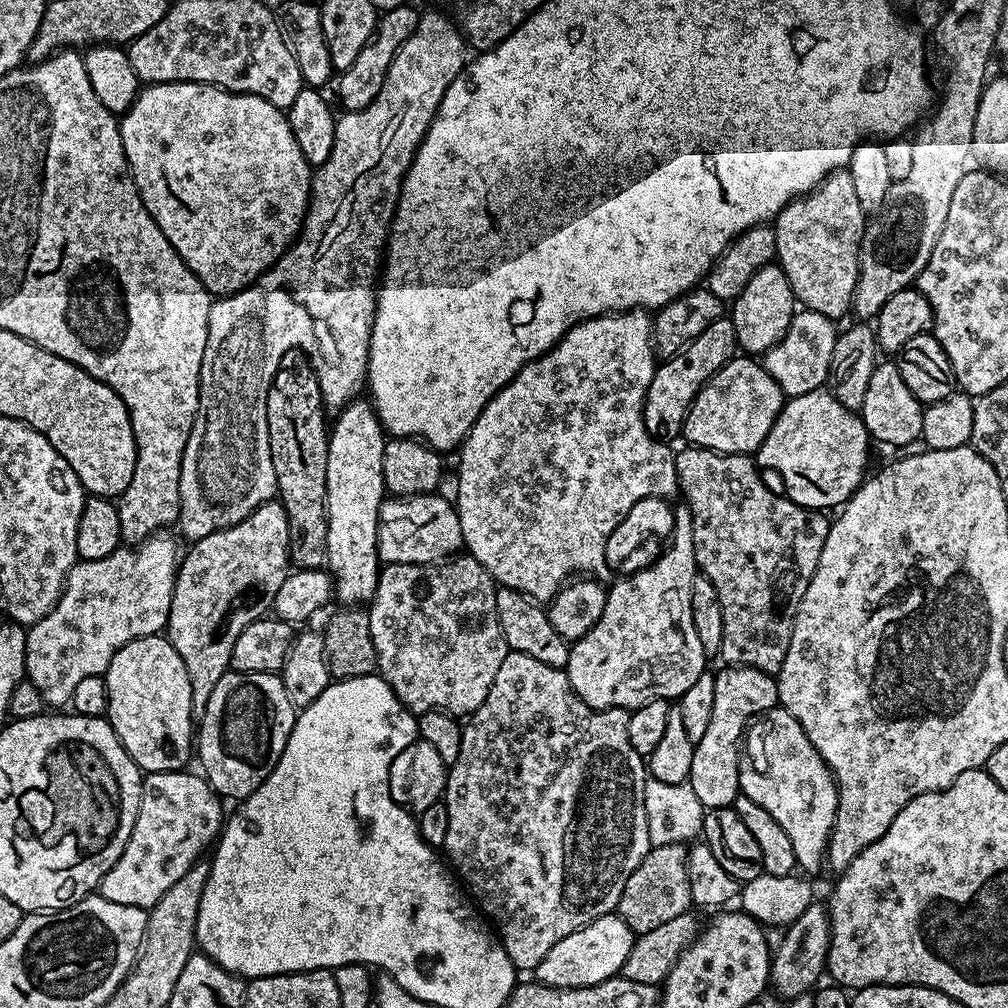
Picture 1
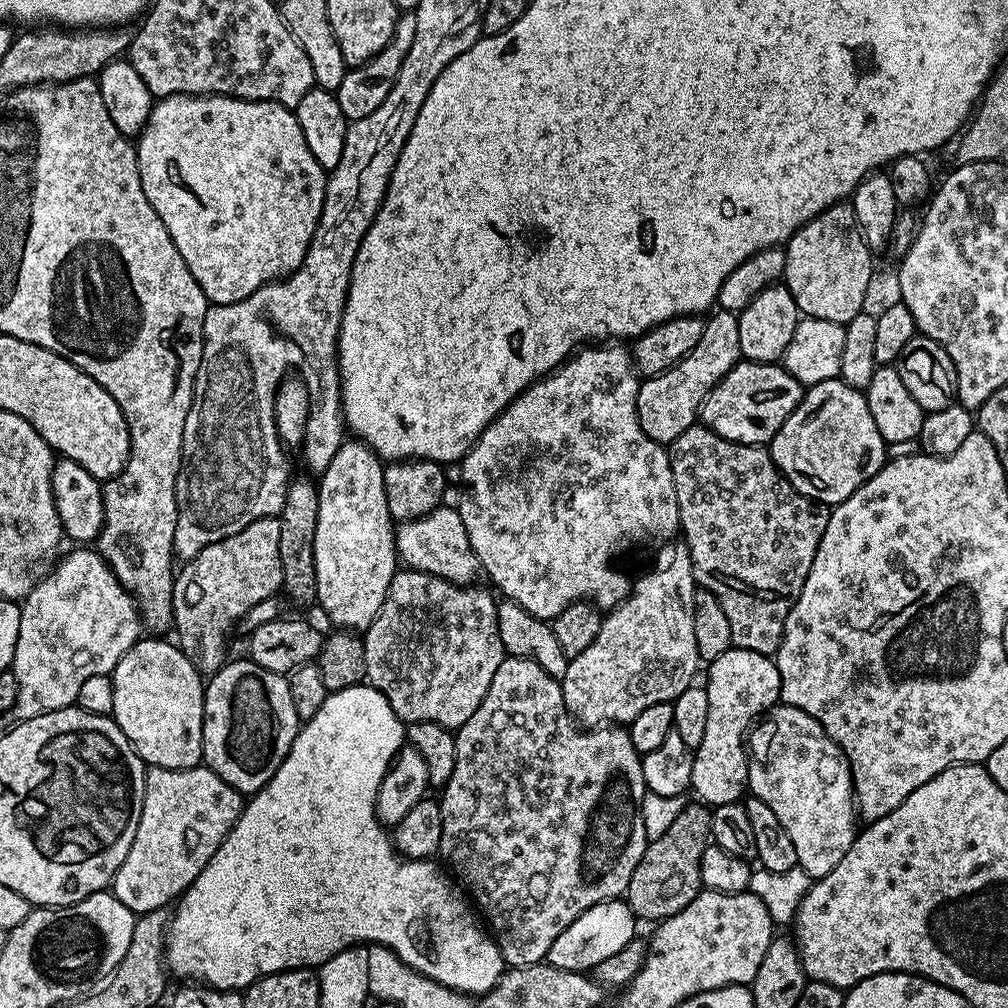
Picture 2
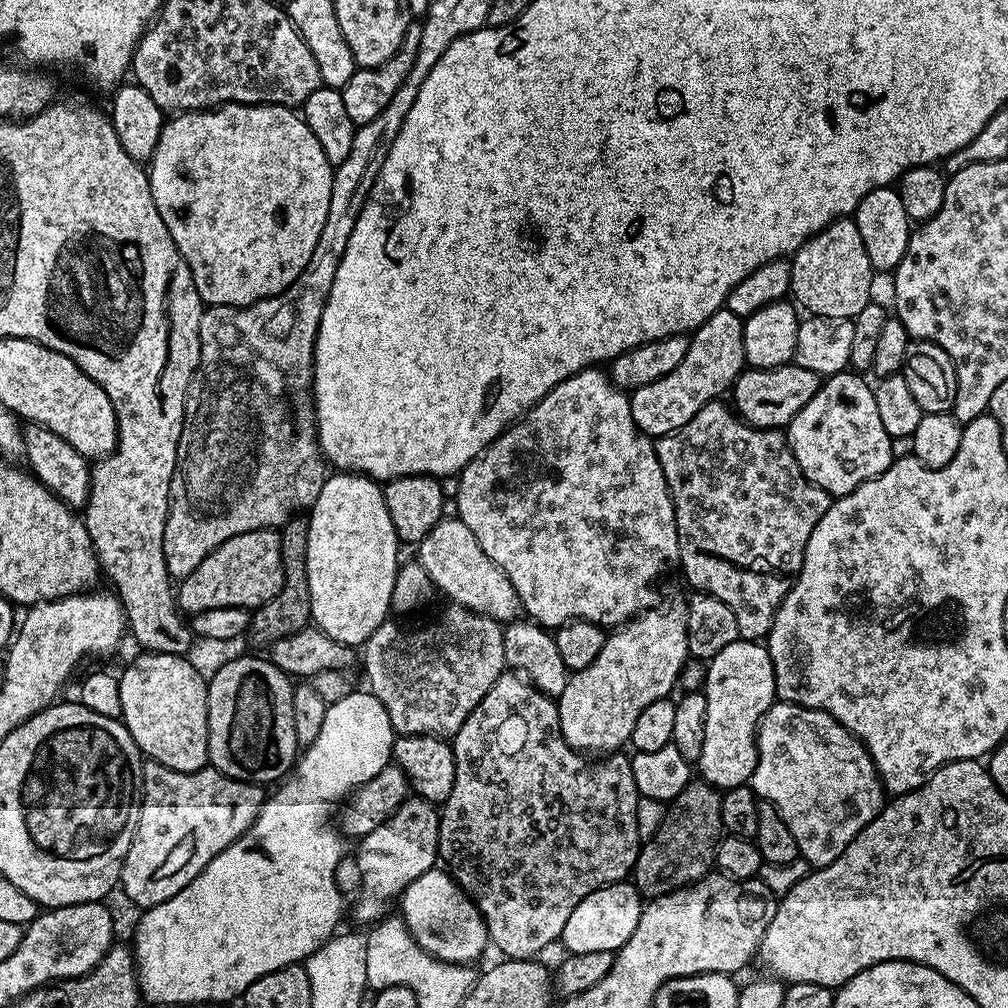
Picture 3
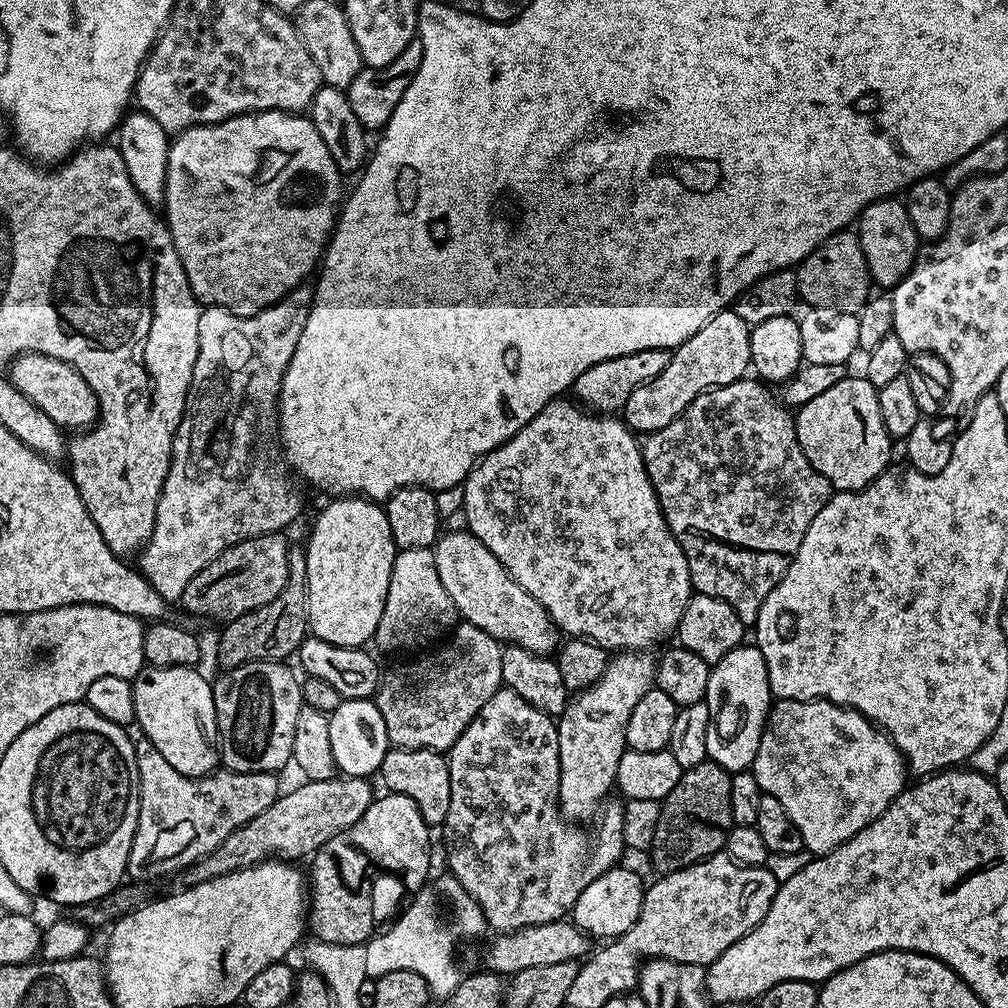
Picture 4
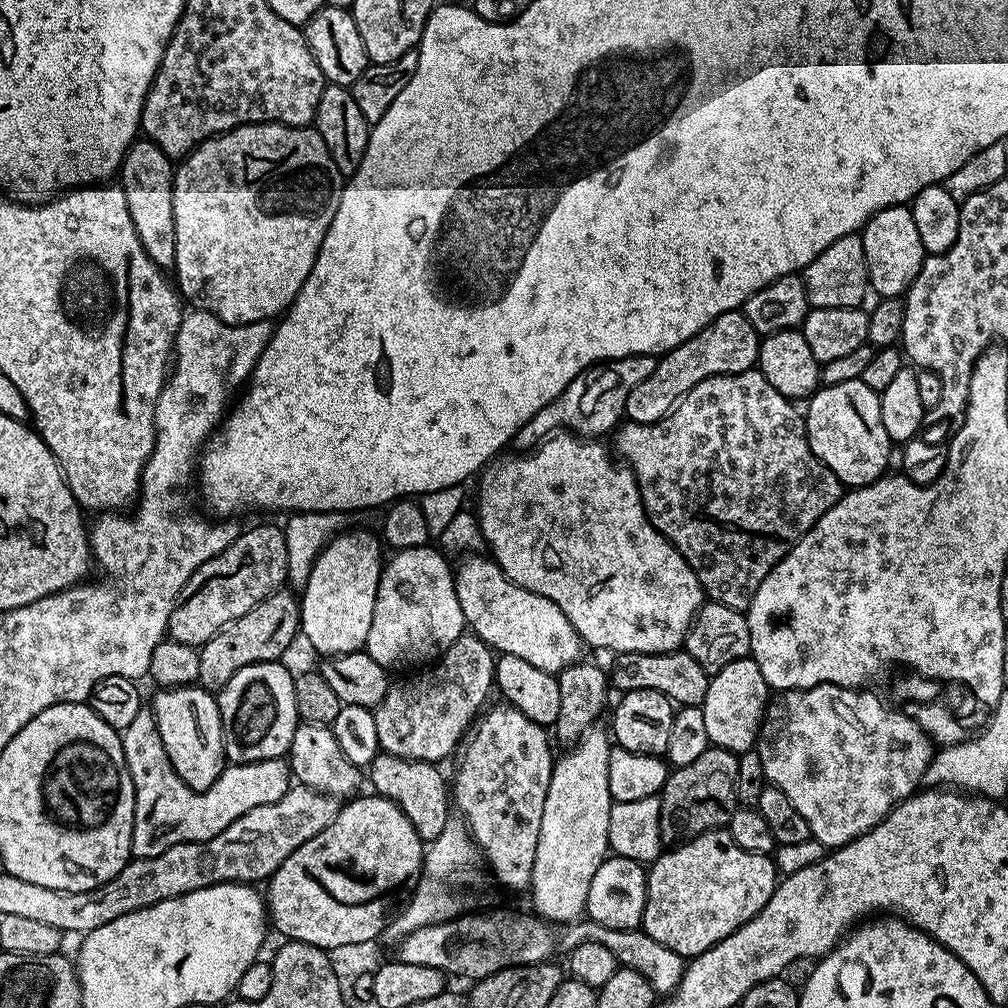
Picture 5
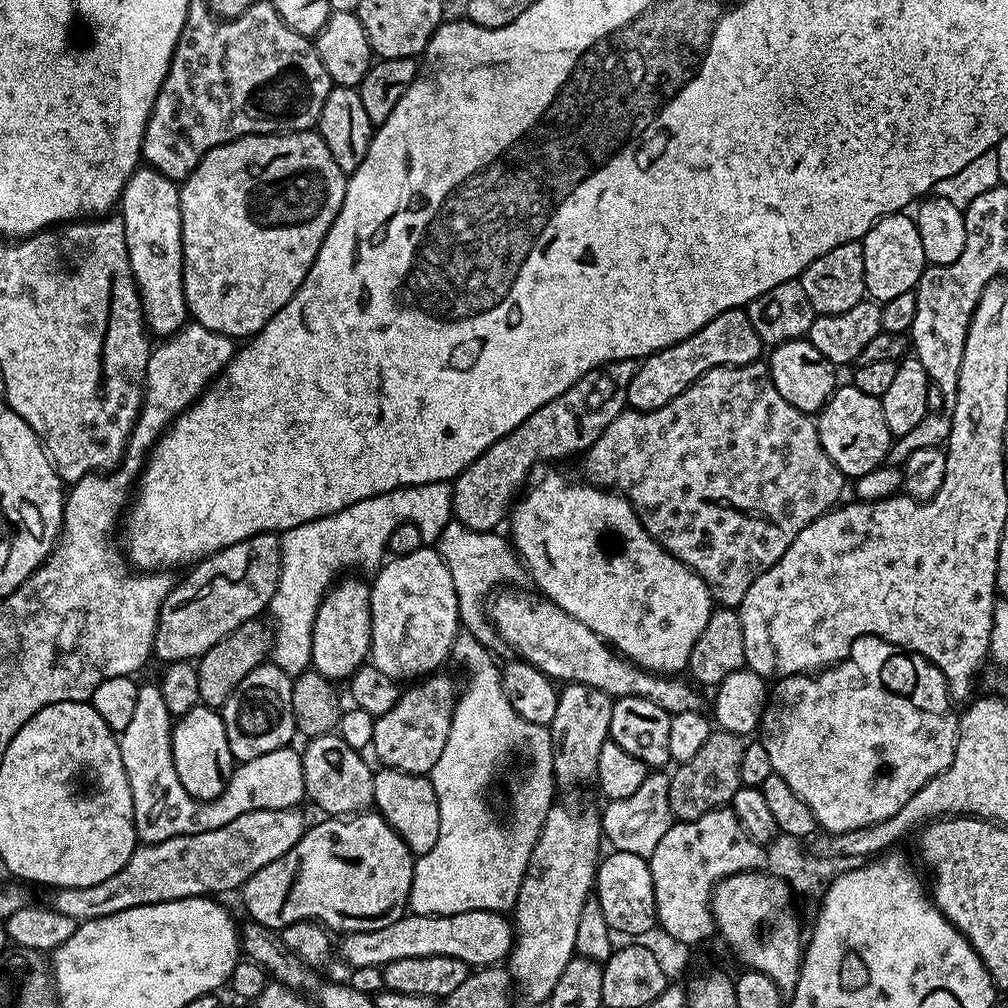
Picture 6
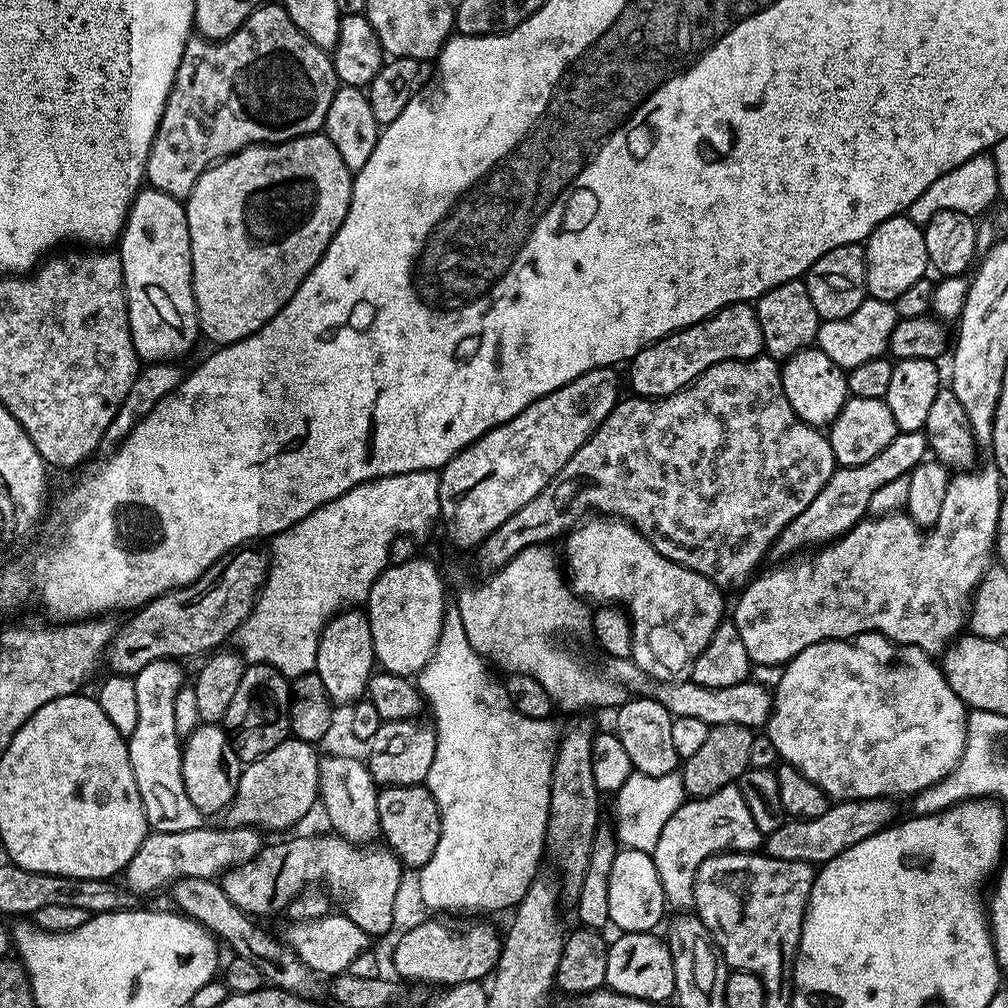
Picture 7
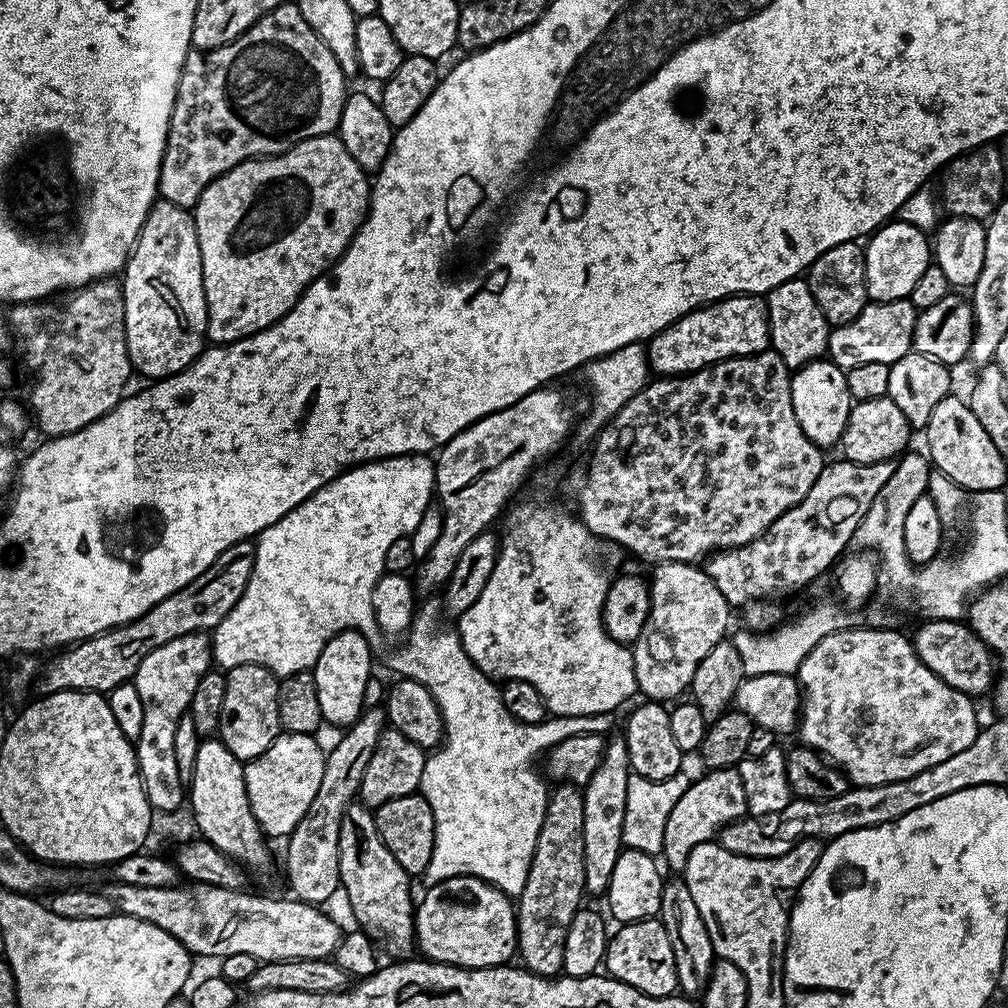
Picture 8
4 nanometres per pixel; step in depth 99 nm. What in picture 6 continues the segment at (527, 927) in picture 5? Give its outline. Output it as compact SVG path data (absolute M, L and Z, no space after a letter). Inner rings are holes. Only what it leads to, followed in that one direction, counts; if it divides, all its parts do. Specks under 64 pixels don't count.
M470 910L449 916L417 916L406 914L382 930L349 932L343 937L340 952L349 969L374 966L383 969L385 964L402 958L445 956L458 958L469 966L496 966L507 961L514 943L514 928L509 917L493 910Z

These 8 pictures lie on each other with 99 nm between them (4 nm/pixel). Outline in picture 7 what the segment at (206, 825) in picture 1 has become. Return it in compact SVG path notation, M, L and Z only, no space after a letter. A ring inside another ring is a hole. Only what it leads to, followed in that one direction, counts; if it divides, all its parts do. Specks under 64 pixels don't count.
M155 660L134 677L134 691L138 694L138 726L134 726L134 734L127 737L128 753L148 827L153 832L194 830L202 824L202 814L184 793L180 761L182 740L174 730L174 698L178 698L178 690L186 684L180 666L175 660ZM289 738L284 740L274 750L270 750L265 756L243 765L240 781L236 787L236 793L232 803L228 805L223 813L223 823L238 828L292 828L312 807L317 807L320 794L320 761L321 757L316 756L317 749L304 740Z

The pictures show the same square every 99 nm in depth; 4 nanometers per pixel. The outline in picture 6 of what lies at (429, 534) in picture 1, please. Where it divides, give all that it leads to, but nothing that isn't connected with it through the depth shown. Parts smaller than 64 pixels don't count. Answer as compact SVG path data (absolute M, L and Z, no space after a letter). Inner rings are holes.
M499 592L491 597L486 608L497 637L503 643L505 640L519 659L527 660L551 676L553 681L594 686L594 690L602 690L613 698L646 698L654 702L654 706L662 706L671 717L705 711L704 700L691 683L688 685L680 680L682 678L671 678L666 674L653 674L633 664L613 651L591 623L583 624L580 616L566 614L566 610L547 598L535 600L524 592Z

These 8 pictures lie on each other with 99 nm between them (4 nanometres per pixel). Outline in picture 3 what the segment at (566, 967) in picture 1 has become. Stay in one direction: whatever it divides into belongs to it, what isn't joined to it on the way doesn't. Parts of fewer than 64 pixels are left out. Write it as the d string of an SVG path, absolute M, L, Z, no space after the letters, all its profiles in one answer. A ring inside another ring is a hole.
M621 882L602 886L586 894L586 898L582 898L578 906L574 906L570 918L566 918L559 943L564 944L563 951L568 954L594 954L594 950L617 953L628 941L630 934L634 934L643 909L642 897L635 883Z

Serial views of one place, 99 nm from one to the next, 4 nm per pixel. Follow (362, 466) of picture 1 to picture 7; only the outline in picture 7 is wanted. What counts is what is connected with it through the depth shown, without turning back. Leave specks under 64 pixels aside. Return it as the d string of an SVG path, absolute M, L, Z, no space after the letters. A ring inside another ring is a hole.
M341 610L320 631L315 671L318 678L322 678L322 686L326 686L326 694L333 705L351 706L361 699L368 691L368 679L376 663L370 622L363 611Z

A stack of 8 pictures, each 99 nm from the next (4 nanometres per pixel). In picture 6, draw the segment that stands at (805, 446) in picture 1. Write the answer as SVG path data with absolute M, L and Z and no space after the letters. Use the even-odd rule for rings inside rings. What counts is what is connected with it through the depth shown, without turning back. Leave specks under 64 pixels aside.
M848 382L846 386L837 387L831 398L824 403L818 413L816 429L834 466L838 466L845 478L855 478L862 474L870 474L870 470L881 467L888 456L888 447L894 443L891 430L886 426L886 418L882 414L879 396L862 394L855 384Z

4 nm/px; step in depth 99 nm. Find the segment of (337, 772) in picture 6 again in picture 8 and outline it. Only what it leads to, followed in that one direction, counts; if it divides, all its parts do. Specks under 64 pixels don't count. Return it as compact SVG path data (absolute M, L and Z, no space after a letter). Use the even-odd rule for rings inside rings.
M353 802L342 814L342 826L338 838L338 866L340 867L340 888L348 895L348 904L352 907L352 916L357 920L359 927L371 936L373 941L379 942L389 952L389 957L404 958L408 951L414 948L414 896L408 889L410 877L407 872L398 866L394 854L386 850L386 842L378 834L378 826L373 809L364 807L363 803Z

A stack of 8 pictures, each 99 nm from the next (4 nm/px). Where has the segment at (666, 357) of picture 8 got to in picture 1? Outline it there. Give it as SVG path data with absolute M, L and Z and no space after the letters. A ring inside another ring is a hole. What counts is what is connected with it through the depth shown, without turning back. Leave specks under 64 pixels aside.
M721 318L718 322L710 322L694 342L690 342L676 356L669 356L657 367L654 378L650 378L650 386L644 399L644 425L650 435L658 440L672 442L684 431L686 414L704 383L711 378L726 362L737 355L738 345L734 334L734 322L730 318Z

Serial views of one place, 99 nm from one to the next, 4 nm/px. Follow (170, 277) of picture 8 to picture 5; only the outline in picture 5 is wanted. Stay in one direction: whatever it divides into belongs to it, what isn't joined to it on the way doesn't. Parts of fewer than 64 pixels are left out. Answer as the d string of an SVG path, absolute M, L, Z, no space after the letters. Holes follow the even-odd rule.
M140 138L133 143L124 155L123 165L118 173L126 194L126 206L130 206L130 218L134 218L134 230L138 230L138 238L153 262L165 270L176 263L176 235L174 234L174 198L172 197L173 161L154 141Z

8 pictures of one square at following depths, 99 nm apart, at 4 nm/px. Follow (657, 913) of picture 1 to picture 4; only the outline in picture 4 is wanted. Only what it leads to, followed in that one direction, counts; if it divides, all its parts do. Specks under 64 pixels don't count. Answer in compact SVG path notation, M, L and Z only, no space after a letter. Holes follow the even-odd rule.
M707 759L693 768L683 769L678 786L660 801L658 826L654 830L650 857L657 873L682 870L715 852L725 851L728 831L734 827L730 814L730 782L732 773Z

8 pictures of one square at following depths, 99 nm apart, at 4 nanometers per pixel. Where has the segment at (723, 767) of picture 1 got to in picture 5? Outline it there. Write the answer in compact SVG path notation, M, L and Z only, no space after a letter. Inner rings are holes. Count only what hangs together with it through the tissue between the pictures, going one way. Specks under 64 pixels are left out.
M750 656L730 662L710 679L708 692L701 705L708 741L715 747L737 754L751 751L759 739L761 722L770 699L770 689L758 664Z

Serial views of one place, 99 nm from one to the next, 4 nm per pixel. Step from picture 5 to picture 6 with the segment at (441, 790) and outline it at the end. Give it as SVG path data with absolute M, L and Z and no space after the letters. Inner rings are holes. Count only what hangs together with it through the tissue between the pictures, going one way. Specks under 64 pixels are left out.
M377 767L372 773L374 790L372 803L393 830L406 842L413 857L425 856L434 850L434 842L438 842L438 794L434 794L434 786L427 775L419 776L393 768Z

